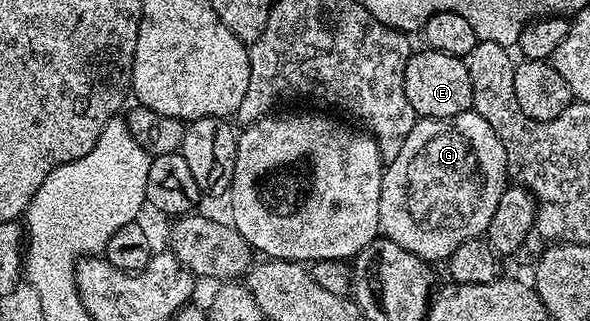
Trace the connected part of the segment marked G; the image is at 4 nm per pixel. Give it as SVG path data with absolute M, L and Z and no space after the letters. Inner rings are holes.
M476 110L449 118L420 118L410 128L398 156L384 168L378 200L383 237L429 264L443 263L458 244L481 237L487 231L494 208L498 208L498 200L502 200L502 192L509 182L506 148L502 148L502 140L494 136L494 128Z

